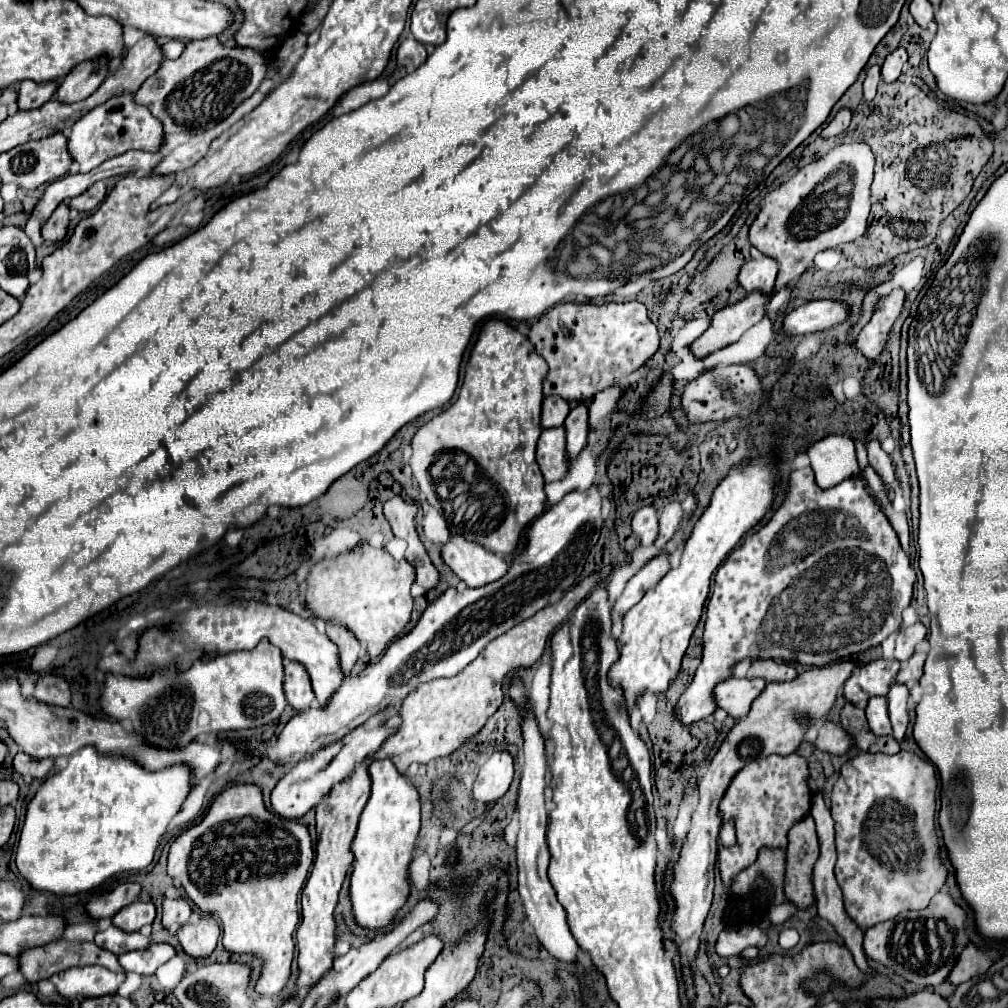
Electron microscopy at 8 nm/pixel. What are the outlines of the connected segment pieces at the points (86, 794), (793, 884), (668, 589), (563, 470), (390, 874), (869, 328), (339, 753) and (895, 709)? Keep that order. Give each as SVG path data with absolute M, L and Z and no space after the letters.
M91 746L89 748L81 748L79 752L75 752L69 758L69 764L67 764L67 768L63 772L57 772L51 778L45 780L45 784L37 790L35 798L27 806L27 816L25 816L25 824L23 824L23 830L21 830L21 838L19 838L19 844L17 844L17 856L15 856L19 874L29 882L29 886L33 890L51 892L55 896L73 896L73 894L89 892L89 890L95 890L95 888L103 886L103 882L107 882L111 876L115 876L119 872L143 870L143 868L147 868L153 862L155 848L157 848L157 844L159 844L159 840L161 840L167 824L179 812L179 808L185 802L185 798L187 798L189 792L191 792L191 774L189 774L189 768L185 768L185 766L173 766L173 768L165 768L165 770L157 770L157 772L147 772L147 770L143 770L139 764L135 764L129 758L101 756Z
M805 816L805 820L799 820L789 830L787 838L789 844L787 844L785 896L799 910L807 910L815 904L813 866L819 858L819 842L817 842L813 818Z
M743 460L741 466L733 468L715 488L709 508L703 512L685 544L679 568L669 570L669 556L659 554L627 582L625 590L615 600L613 612L625 614L629 608L631 610L623 618L623 632L617 638L619 660L609 668L607 680L613 688L621 688L625 692L627 714L645 692L663 694L677 678L683 654L709 596L711 574L725 562L743 534L751 530L769 510L773 502L773 480L775 468L771 464L763 460Z
M545 428L537 442L537 464L545 482L563 480L569 470L569 456L565 456L565 428Z
M375 760L371 766L369 766L369 774L371 774L371 796L369 796L369 802L359 818L359 828L357 828L357 834L355 834L355 840L351 844L351 852L355 856L353 860L353 874L351 874L351 888L349 888L349 894L351 894L351 904L353 904L353 916L355 916L355 922L365 928L365 930L371 930L371 932L385 932L397 918L397 912L403 908L403 904L407 902L409 898L409 864L411 864L411 858L413 858L413 850L415 850L415 840L417 840L417 834L419 834L419 794L417 790L397 772L397 768L393 766L391 760Z
M893 288L887 296L879 296L871 320L859 332L857 342L855 342L855 350L861 356L865 356L869 362L875 362L879 358L879 354L883 352L891 326L897 320L897 316L901 314L903 302L905 302L903 288Z
M359 726L357 730L353 730L339 742L331 744L329 748L323 748L315 756L309 756L309 758L301 760L299 764L295 764L293 770L287 776L283 776L271 792L273 812L287 820L299 820L301 816L305 816L313 806L319 804L319 800L333 788L333 784L341 782L347 774L351 774L355 770L357 764L361 764L369 754L377 752L381 748L381 744L385 742L385 738L391 736L393 732L395 732L395 728L387 728L387 726L377 726L371 732L367 732Z
M893 684L889 694L887 694L887 702L889 702L889 718L891 718L891 726L893 726L893 738L901 740L905 736L909 718L907 718L907 698L909 698L909 690L903 684Z

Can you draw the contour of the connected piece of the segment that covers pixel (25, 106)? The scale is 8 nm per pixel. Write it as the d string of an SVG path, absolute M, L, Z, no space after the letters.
M31 80L21 82L19 94L17 94L17 108L19 110L33 110L37 106L43 106L49 102L55 94L57 84L55 82L45 82L45 84L35 84Z

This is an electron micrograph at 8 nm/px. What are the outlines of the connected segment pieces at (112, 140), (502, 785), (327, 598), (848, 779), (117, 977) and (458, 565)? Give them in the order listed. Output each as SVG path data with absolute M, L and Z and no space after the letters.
M125 94L107 100L105 104L99 104L73 124L69 138L69 154L77 162L79 172L91 172L105 160L125 154L127 150L133 148L157 150L161 142L163 142L163 124L157 118L153 118L145 106L135 104L131 94Z
M493 752L481 766L473 784L473 800L491 804L499 800L513 780L513 758L507 752Z
M361 542L359 550L343 552L343 554L329 556L329 558L319 558L309 564L305 610L307 610L309 618L313 618L313 620L337 622L337 624L349 628L349 632L353 632L359 642L365 642L365 648L367 648L367 654L371 656L371 660L377 660L383 654L383 650L393 640L397 640L405 632L405 626L411 622L413 598L409 594L409 588L413 582L415 582L415 570L405 558L395 560L385 548L373 548L371 544Z
M901 750L893 756L861 752L841 766L831 794L837 844L835 878L843 890L847 914L863 930L873 928L873 924L891 920L901 912L925 908L945 884L947 866L939 858L941 848L935 828L935 790L935 766L907 750Z
M75 966L59 974L53 974L49 980L55 984L57 992L65 998L73 998L75 994L103 996L113 994L117 986L125 980L125 974L111 972L103 966Z
M453 536L443 546L441 558L469 588L491 584L509 572L509 562L463 536Z

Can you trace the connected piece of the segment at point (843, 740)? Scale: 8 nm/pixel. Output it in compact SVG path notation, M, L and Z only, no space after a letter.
M823 722L815 744L817 744L817 748L821 748L829 754L845 754L847 748L853 746L853 740L845 734L845 730L839 724Z

